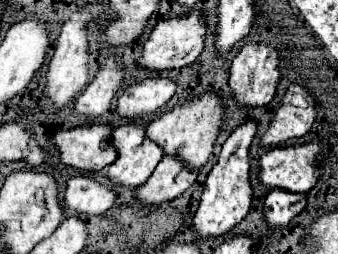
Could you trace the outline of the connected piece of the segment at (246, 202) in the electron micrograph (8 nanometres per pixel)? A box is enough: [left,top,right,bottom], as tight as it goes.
[193,120,257,238]

